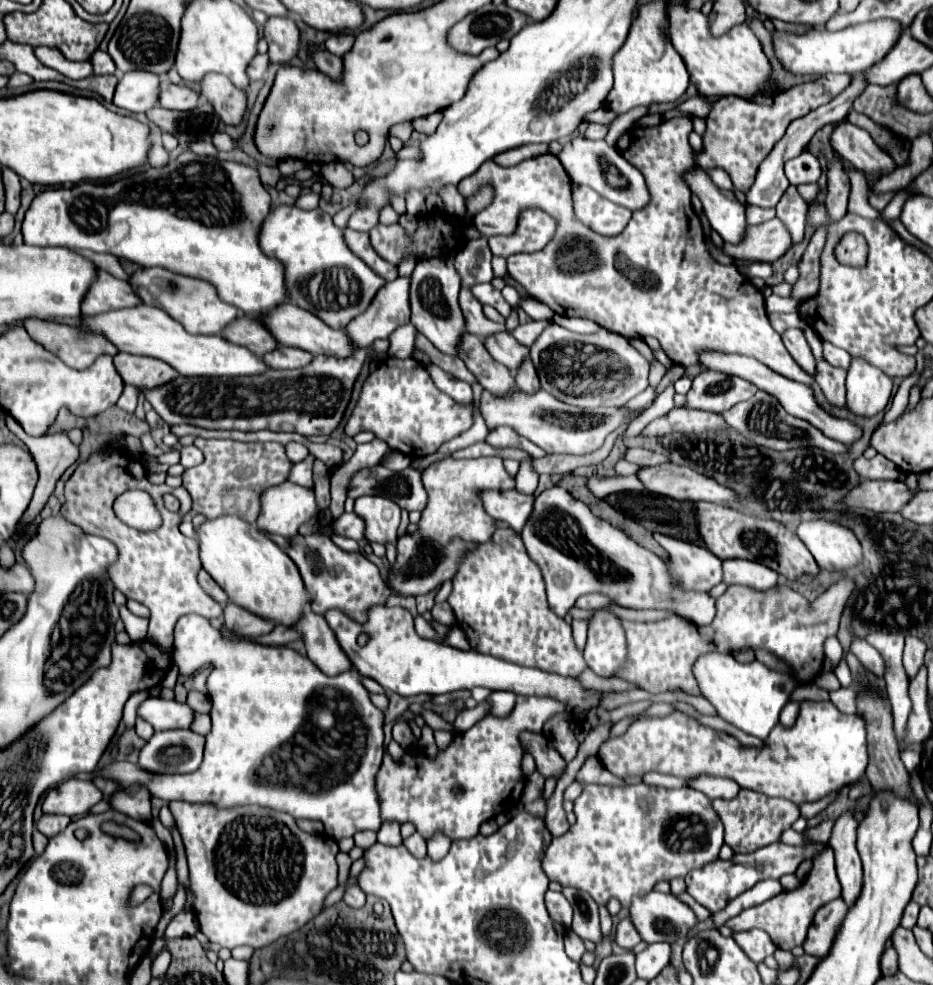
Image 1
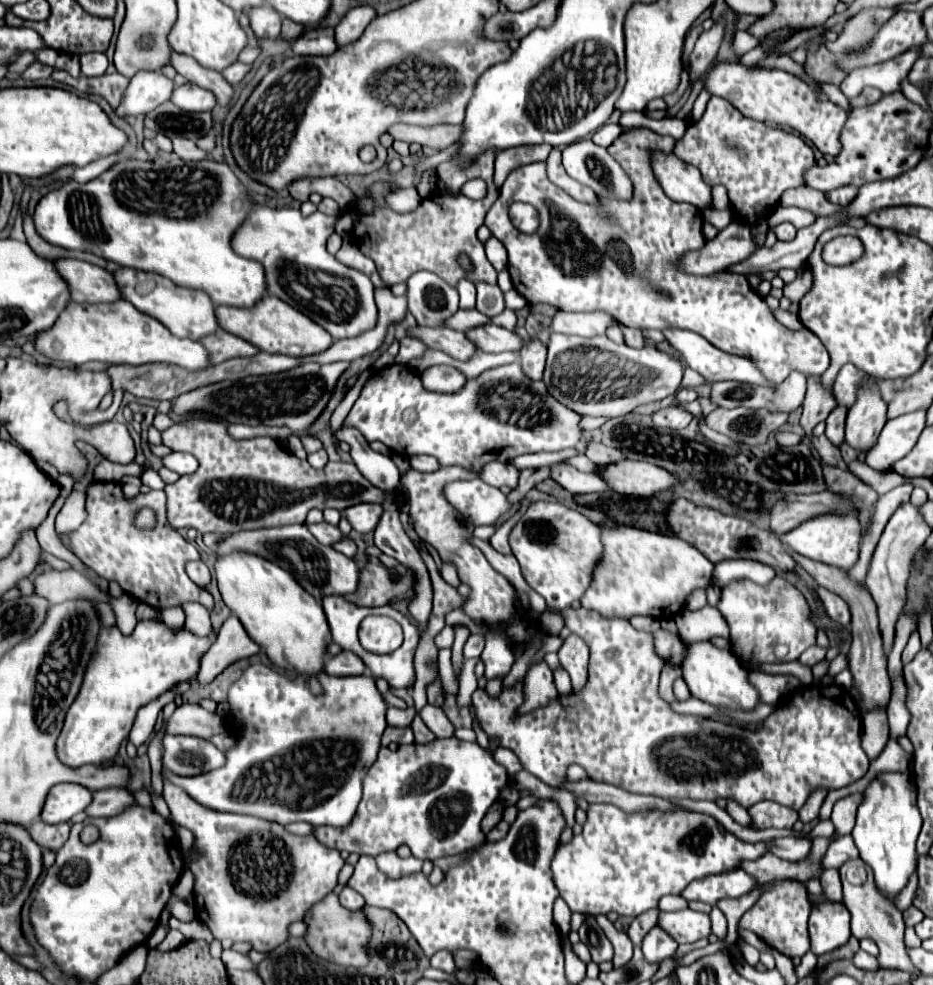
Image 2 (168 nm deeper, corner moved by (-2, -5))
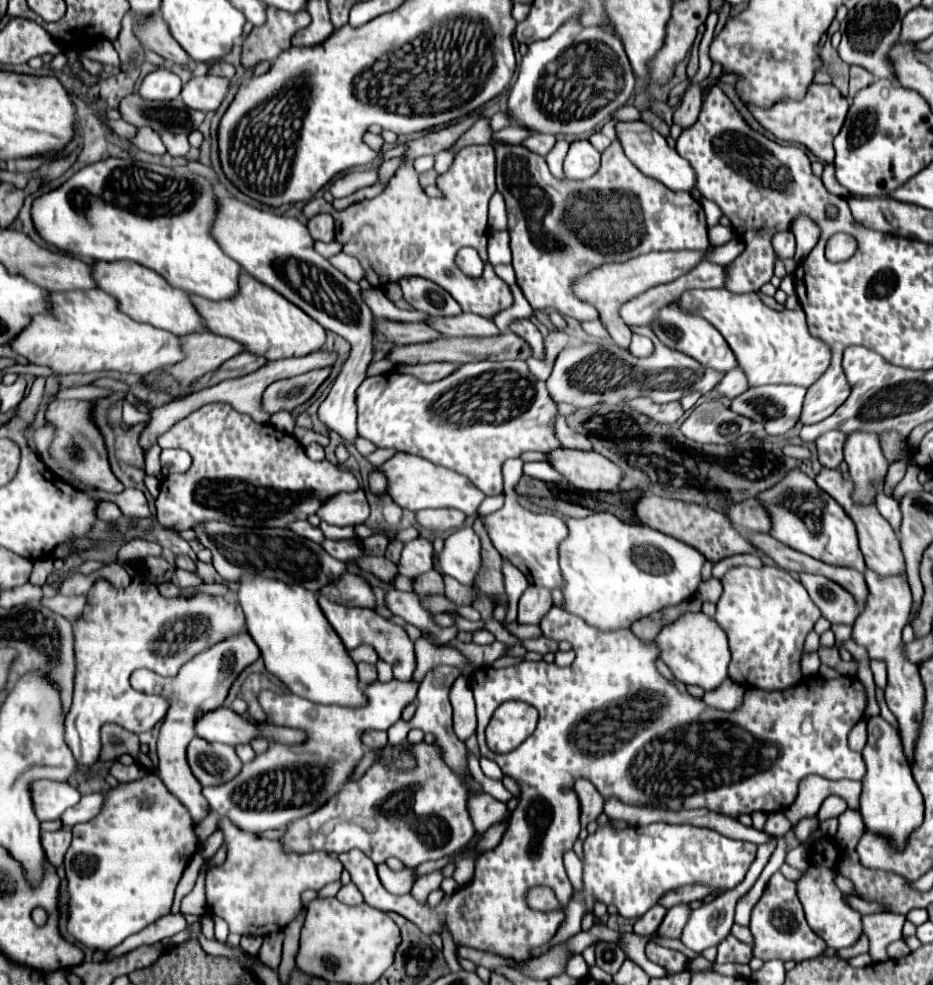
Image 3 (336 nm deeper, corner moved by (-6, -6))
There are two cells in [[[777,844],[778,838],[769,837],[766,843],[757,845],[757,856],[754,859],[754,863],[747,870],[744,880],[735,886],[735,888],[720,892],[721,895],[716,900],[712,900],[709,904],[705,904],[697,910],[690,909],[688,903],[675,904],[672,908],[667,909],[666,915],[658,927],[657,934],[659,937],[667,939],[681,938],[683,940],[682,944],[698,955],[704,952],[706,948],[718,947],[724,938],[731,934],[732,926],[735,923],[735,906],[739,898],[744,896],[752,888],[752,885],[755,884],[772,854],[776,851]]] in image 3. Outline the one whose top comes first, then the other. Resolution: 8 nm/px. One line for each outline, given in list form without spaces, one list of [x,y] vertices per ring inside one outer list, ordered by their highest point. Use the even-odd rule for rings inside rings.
[[[769,837],[766,843],[757,845],[757,856],[754,859],[754,863],[750,866],[749,870],[747,870],[744,880],[735,886],[735,888],[720,892],[721,895],[719,895],[716,900],[712,900],[709,904],[705,904],[697,910],[692,910],[688,923],[684,926],[682,935],[682,944],[684,944],[686,948],[693,950],[699,955],[704,952],[706,948],[718,947],[720,943],[723,942],[724,938],[731,934],[732,926],[735,923],[735,906],[739,898],[744,896],[744,894],[752,888],[752,885],[755,884],[760,873],[762,873],[766,864],[768,864],[772,854],[776,851],[777,844],[778,838]]]
[[[688,903],[675,904],[667,909],[666,915],[658,927],[657,934],[661,938],[682,939],[684,926],[688,923],[692,909]]]

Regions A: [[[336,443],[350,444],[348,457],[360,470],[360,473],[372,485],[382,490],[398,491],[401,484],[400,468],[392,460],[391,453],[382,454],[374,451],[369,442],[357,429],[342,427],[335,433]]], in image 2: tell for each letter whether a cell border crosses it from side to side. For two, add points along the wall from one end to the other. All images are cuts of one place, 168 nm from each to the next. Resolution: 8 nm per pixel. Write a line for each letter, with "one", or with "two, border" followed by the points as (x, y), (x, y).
A: one

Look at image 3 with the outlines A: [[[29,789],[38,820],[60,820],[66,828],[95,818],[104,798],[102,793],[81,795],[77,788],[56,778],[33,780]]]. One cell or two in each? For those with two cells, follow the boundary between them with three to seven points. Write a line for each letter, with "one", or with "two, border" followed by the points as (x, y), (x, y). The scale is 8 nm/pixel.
A: two, border (81, 795), (73, 805), (59, 816), (59, 819)

